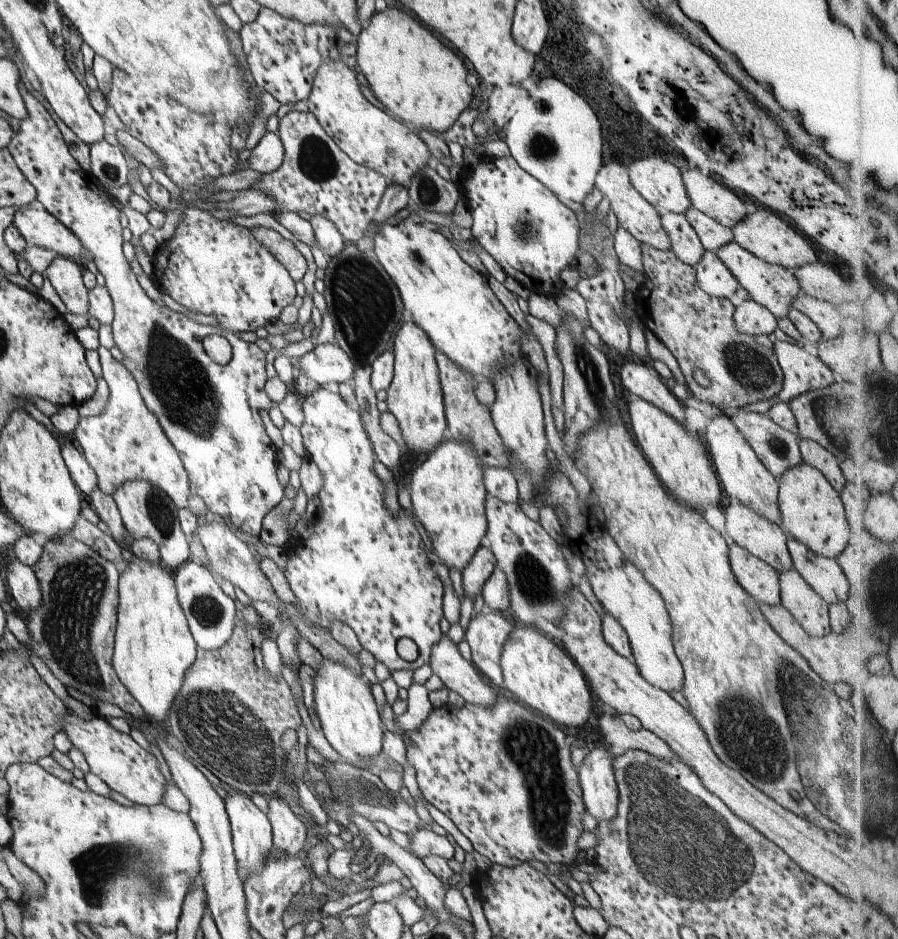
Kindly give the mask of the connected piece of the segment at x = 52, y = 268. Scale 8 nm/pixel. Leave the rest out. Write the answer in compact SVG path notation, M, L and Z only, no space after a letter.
M57 255L46 270L48 280L64 302L64 313L82 316L88 312L89 290L83 282L84 268L84 264L76 264L64 256Z

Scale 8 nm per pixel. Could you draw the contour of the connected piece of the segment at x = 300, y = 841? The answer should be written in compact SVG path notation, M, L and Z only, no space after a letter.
M268 796L266 799L268 801L266 818L273 832L273 849L278 850L284 856L297 858L307 838L306 826L277 796Z

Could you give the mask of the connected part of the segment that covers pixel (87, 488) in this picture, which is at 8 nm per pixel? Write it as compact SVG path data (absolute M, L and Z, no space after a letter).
M73 438L61 448L61 454L67 470L74 482L74 485L80 492L90 496L98 487L96 474L92 471L90 464L86 461L85 456L76 445Z

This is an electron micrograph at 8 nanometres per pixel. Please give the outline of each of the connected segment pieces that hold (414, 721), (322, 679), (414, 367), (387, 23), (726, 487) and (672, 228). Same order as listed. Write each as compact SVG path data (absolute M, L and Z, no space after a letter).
M412 684L407 690L408 708L403 715L396 718L395 725L405 732L416 732L430 716L433 706L428 698L429 692L425 684Z
M324 658L314 678L314 703L320 728L330 746L348 760L352 768L366 770L366 760L383 751L383 724L376 707L376 700L372 696L371 684L366 677L358 676L348 666Z
M413 320L403 322L400 330L396 332L391 348L395 362L393 380L387 391L388 412L398 420L400 443L408 457L430 454L442 442L444 430L447 428L445 404L435 358L437 350L428 340L428 334L420 326L416 326Z
M387 6L382 12L375 12L356 40L357 70L361 71L368 80L372 92L387 113L392 112L404 121L404 124L411 124L419 134L428 130L432 134L441 135L451 128L460 115L469 108L473 90L466 80L468 71L462 58L454 54L428 28L424 28L416 18L410 15L394 6Z
M721 416L708 419L704 438L708 444L708 454L713 463L722 490L730 498L738 498L740 502L757 512L767 521L781 526L779 509L779 484L775 476L761 463L759 456L752 450L740 431L731 423L730 418Z
M685 213L661 215L660 224L671 240L672 252L683 263L696 267L706 250Z

